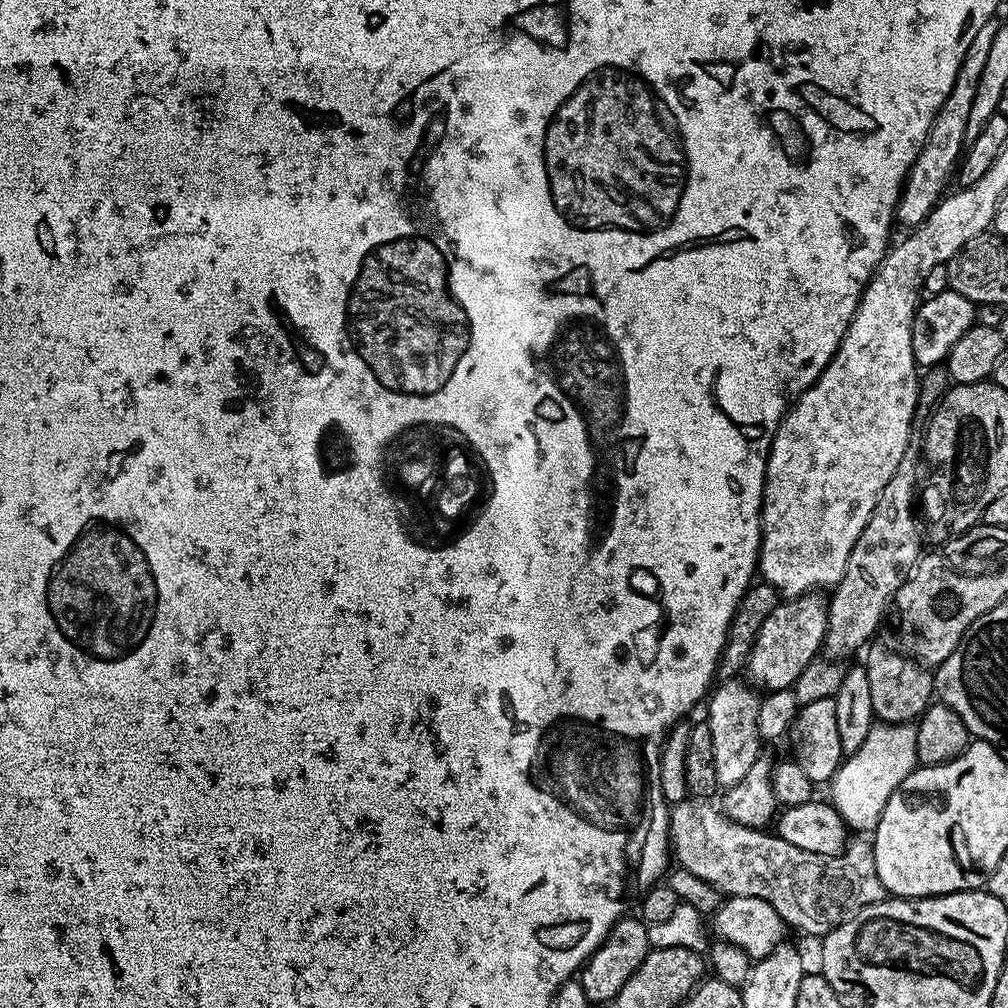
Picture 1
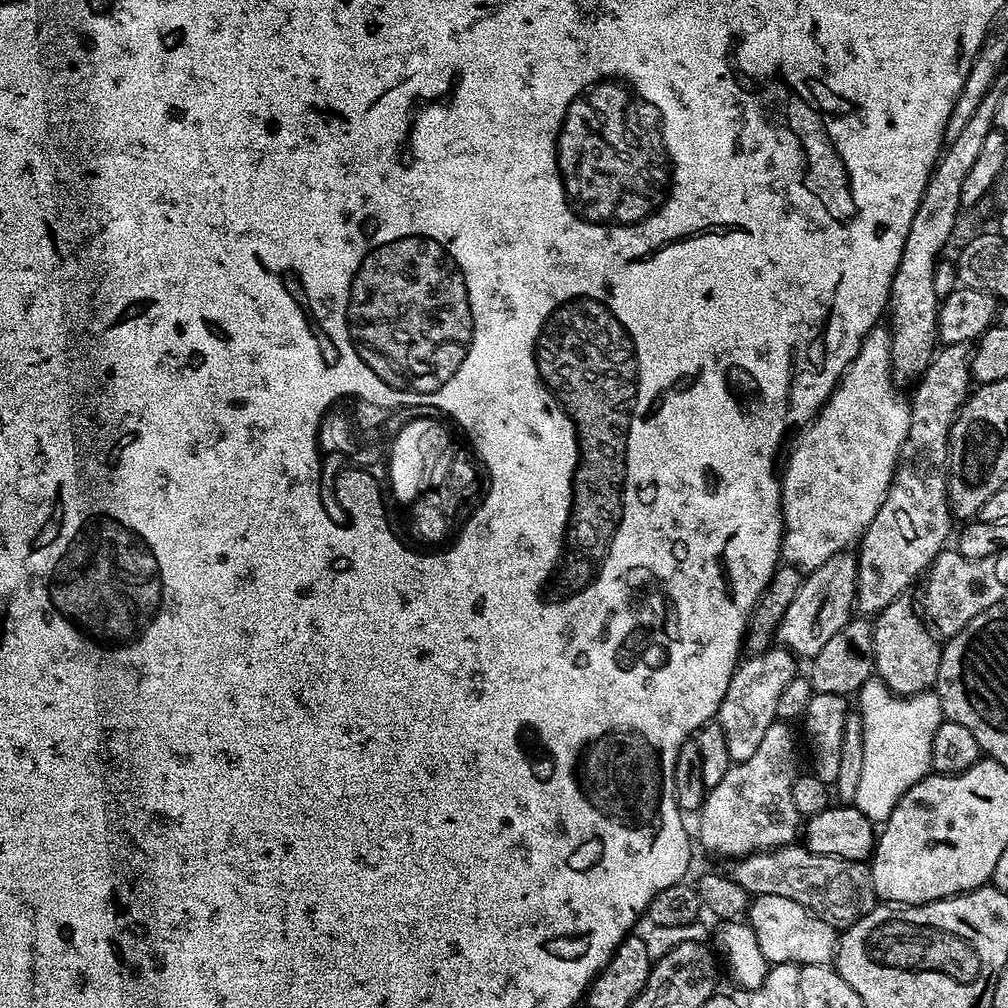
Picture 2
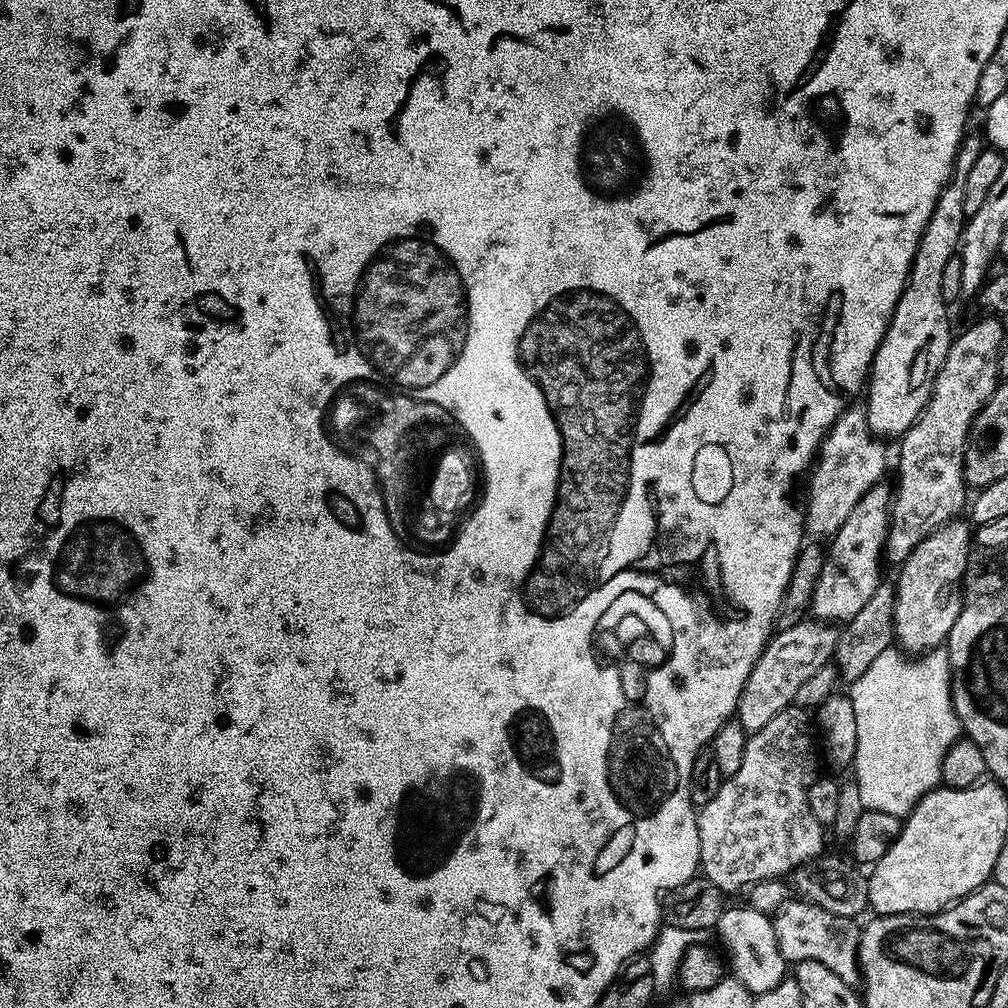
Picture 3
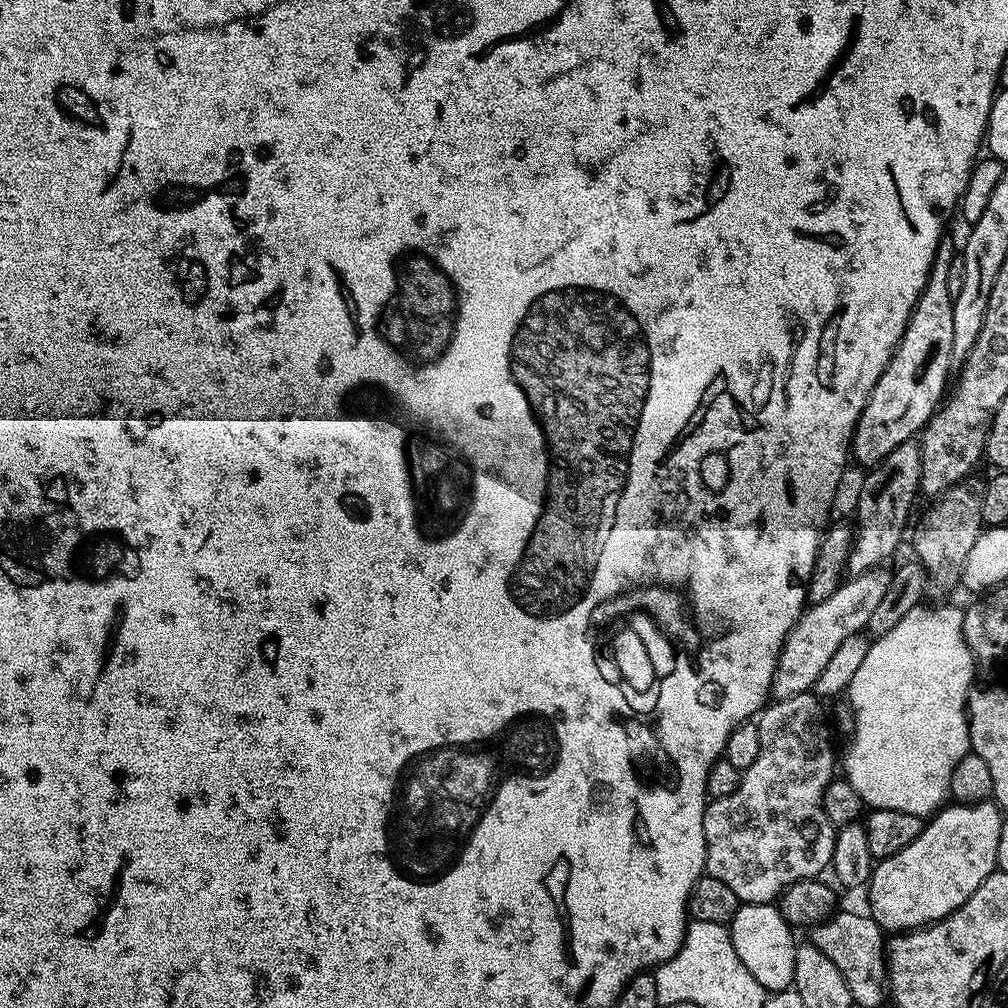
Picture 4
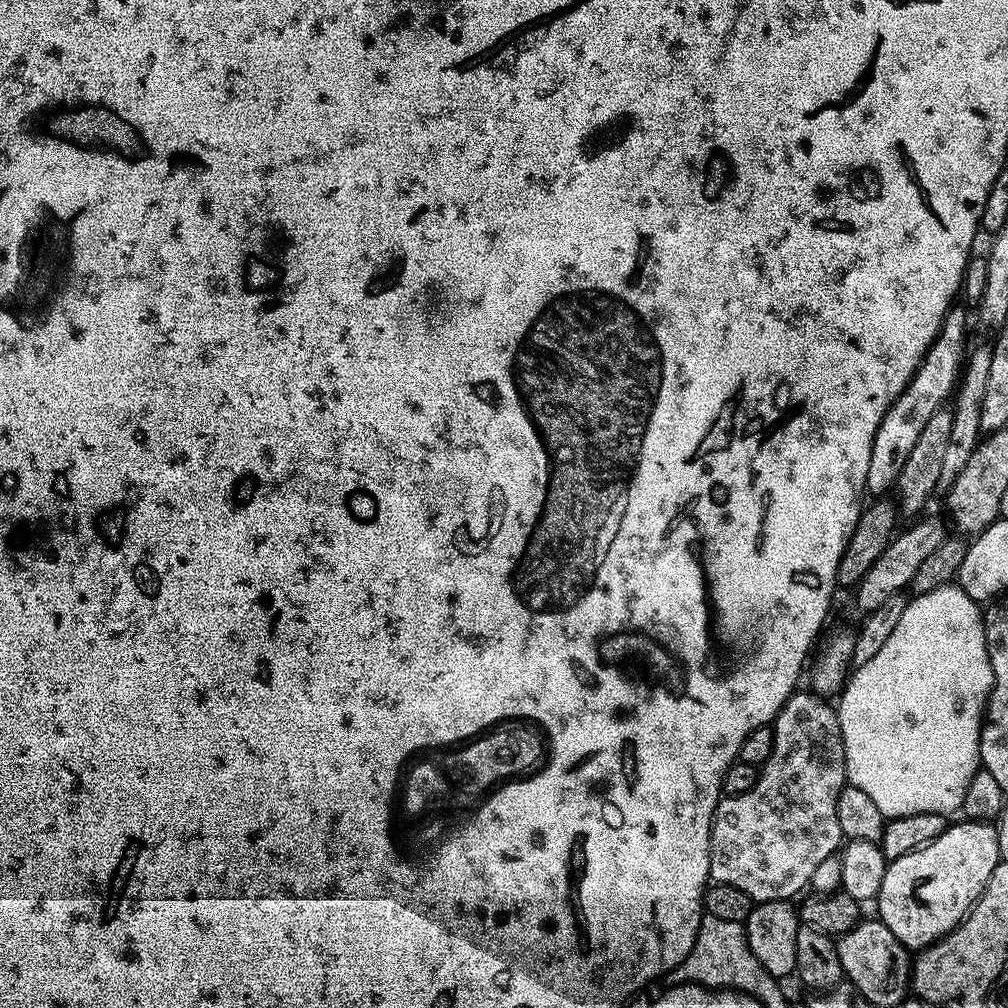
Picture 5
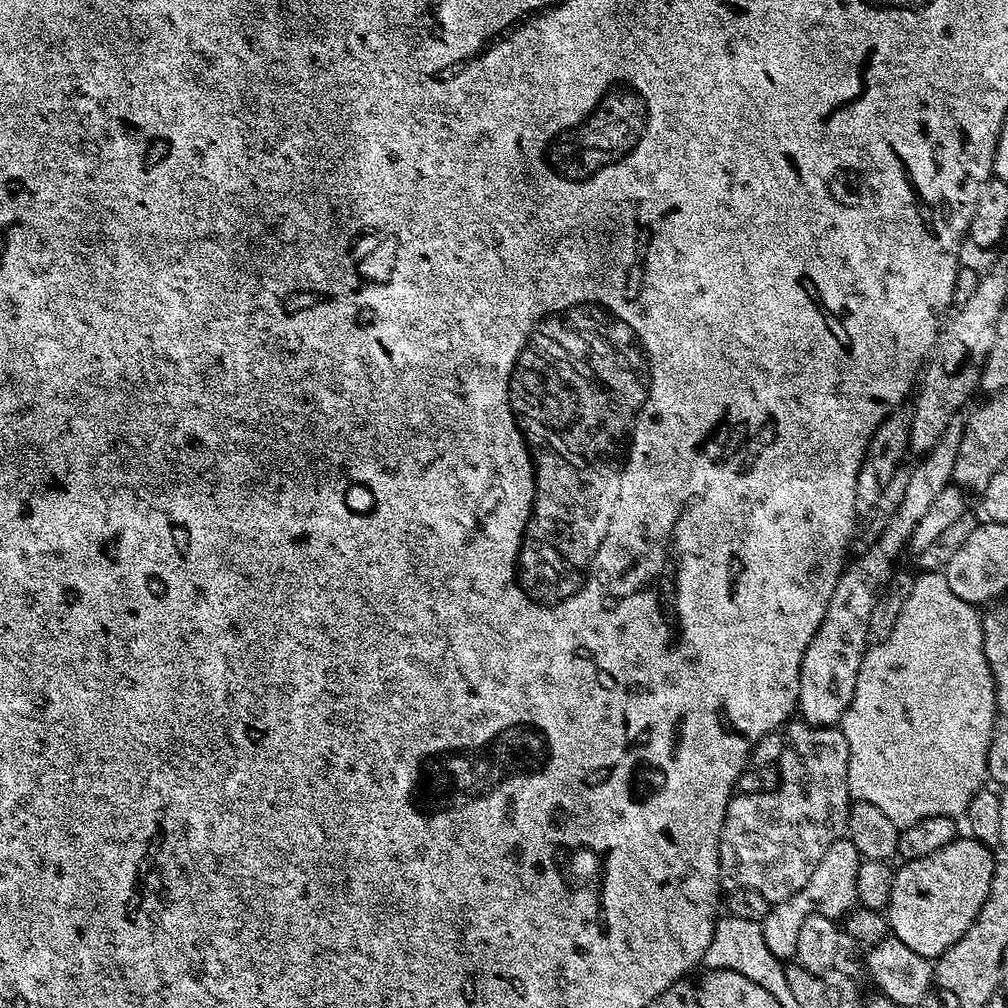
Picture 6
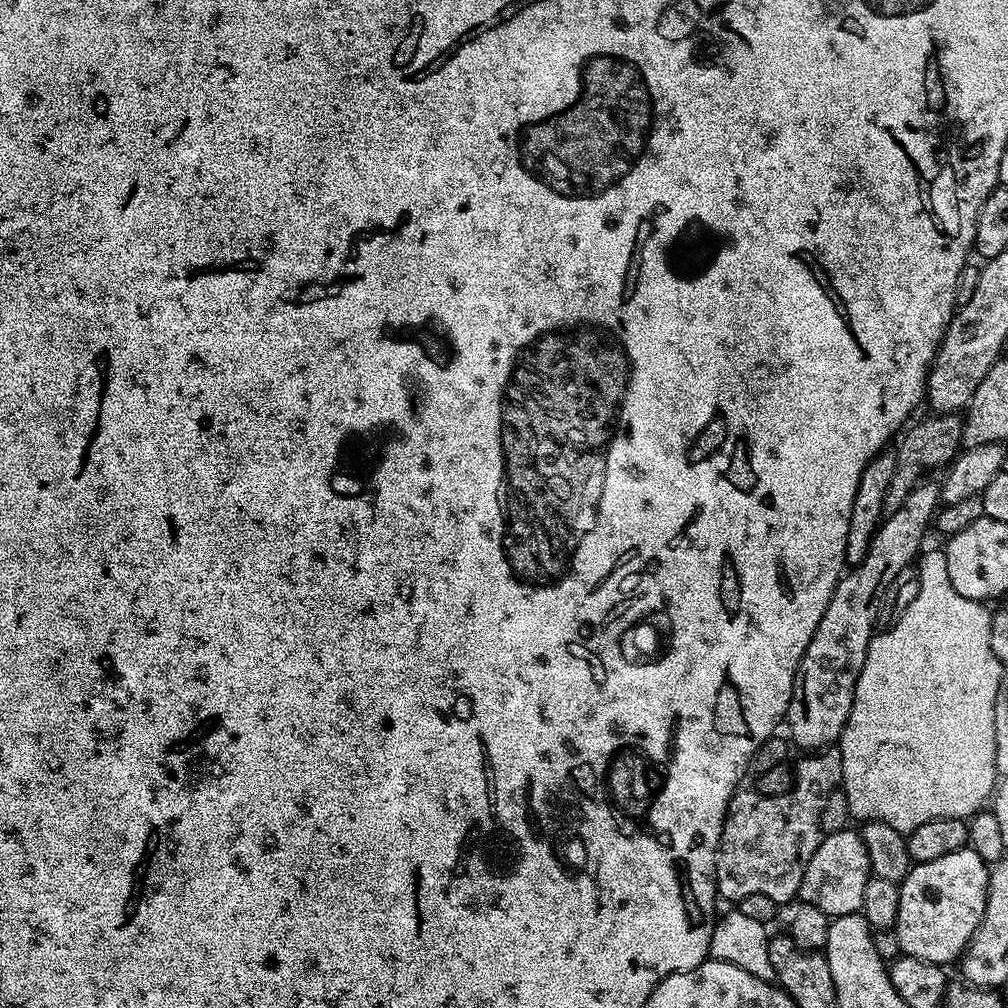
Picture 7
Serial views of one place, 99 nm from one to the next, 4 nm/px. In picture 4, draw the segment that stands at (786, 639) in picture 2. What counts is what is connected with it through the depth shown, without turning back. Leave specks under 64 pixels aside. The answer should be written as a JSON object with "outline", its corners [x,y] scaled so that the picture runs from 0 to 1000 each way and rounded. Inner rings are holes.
{"outline":[[[906,436],[889,443],[879,455],[864,465],[853,484],[849,500],[851,524],[845,534],[845,546],[841,552],[840,566],[853,570],[874,563],[891,544],[907,496],[912,491],[914,478],[913,441]]]}

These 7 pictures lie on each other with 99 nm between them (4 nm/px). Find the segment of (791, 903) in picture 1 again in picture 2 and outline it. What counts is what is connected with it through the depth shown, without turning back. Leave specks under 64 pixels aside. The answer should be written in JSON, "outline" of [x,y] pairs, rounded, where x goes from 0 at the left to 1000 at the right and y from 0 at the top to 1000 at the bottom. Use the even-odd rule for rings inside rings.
{"outline":[[[783,839],[735,849],[727,852],[725,857],[724,869],[747,890],[776,888],[828,919],[845,917],[871,897],[862,858],[852,853],[813,849],[797,839]]]}

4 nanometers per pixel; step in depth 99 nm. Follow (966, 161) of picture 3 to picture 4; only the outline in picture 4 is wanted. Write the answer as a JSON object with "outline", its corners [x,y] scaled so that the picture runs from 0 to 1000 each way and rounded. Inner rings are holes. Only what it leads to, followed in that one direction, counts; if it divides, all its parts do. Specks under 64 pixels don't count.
{"outline":[[[943,237],[933,239],[919,284],[905,309],[903,319],[875,375],[867,383],[845,430],[844,451],[857,466],[868,464],[889,443],[916,430],[925,412],[938,396],[940,369],[945,368],[946,312],[939,287],[942,260],[946,253]]]}

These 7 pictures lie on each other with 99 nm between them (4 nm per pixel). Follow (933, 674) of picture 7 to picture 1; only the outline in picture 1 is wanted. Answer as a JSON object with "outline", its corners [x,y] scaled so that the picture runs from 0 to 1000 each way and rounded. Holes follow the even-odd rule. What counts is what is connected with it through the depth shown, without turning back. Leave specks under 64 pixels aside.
{"outline":[[[869,716],[865,719],[859,734],[847,749],[840,751],[833,762],[825,769],[823,797],[835,808],[842,822],[853,827],[869,824],[871,812],[883,796],[883,788],[911,761],[909,753],[909,724],[904,717],[878,718]]]}

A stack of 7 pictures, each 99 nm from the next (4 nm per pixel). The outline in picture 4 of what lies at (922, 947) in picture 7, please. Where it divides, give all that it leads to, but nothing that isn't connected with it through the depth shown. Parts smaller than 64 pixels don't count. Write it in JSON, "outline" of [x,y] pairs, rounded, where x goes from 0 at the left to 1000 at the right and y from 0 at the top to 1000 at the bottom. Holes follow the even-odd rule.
{"outline":[[[941,797],[934,801],[918,816],[915,827],[891,847],[872,854],[865,863],[864,873],[859,878],[861,901],[865,912],[881,927],[892,927],[906,921],[916,921],[936,913],[946,903],[950,903],[974,879],[974,875],[983,865],[989,864],[990,827],[994,806],[987,797],[949,798]]]}

